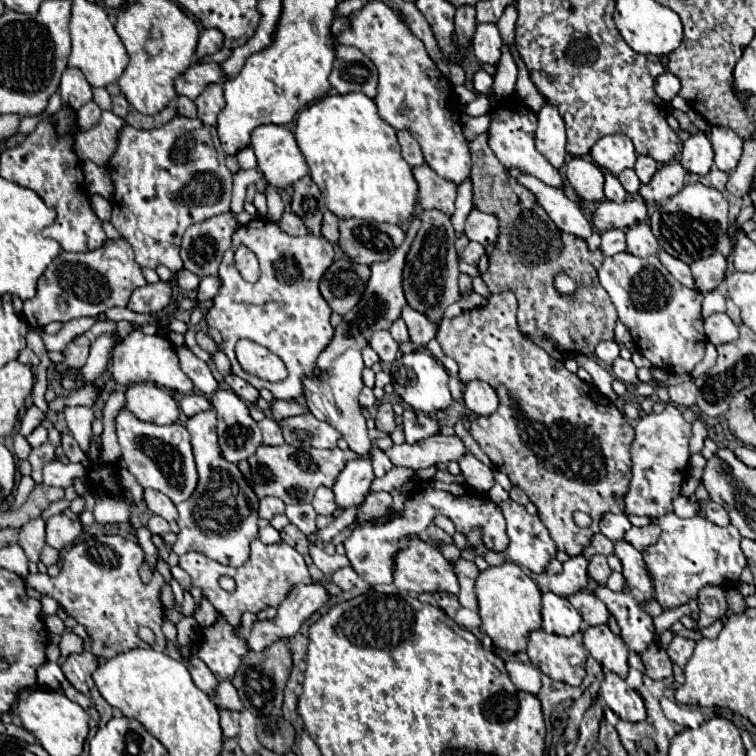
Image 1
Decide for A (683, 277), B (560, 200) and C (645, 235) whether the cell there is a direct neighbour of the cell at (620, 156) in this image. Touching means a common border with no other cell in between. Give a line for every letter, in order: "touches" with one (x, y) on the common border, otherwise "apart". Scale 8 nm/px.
A: apart
B: apart
C: apart

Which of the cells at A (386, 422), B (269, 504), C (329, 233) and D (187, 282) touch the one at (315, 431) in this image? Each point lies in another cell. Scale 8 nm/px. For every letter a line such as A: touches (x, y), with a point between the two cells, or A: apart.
A: apart
B: apart
C: apart
D: apart

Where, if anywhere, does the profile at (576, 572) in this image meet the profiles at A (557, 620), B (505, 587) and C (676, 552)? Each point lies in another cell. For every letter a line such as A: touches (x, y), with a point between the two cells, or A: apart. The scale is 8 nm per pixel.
A: touches (554, 593)
B: touches (537, 584)
C: apart

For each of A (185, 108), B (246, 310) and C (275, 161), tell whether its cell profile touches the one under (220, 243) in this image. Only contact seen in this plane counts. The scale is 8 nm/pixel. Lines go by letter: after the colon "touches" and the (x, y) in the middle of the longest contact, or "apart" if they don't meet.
A: apart
B: touches (225, 251)
C: apart

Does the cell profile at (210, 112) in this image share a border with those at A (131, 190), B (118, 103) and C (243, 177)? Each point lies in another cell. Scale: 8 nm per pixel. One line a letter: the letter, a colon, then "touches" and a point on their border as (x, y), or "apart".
A: touches (205, 123)
B: apart
C: apart

